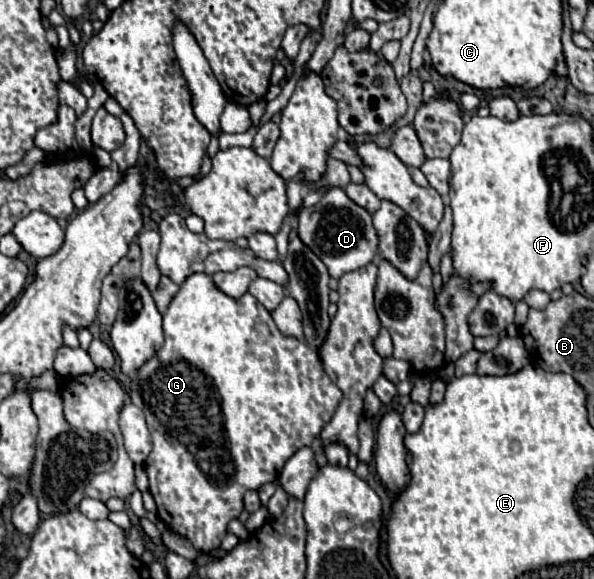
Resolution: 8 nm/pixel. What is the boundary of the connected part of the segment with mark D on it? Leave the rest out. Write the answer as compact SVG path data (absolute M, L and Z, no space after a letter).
M332 187L320 203L300 211L298 235L324 261L328 273L336 279L372 263L378 253L378 233L372 225L372 215L364 207L358 207L340 187Z

